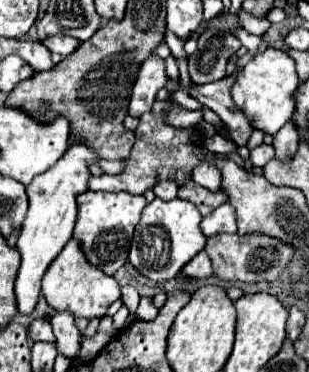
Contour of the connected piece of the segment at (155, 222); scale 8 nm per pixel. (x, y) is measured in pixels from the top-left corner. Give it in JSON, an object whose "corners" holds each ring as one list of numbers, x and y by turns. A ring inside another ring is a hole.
{"corners":[[155,197,141,213,141,221,135,227,133,247,129,253,129,263,145,277,153,281,175,279,177,273,187,265,199,251,203,251,207,237,201,233,201,213,199,209,185,199,163,201]]}

